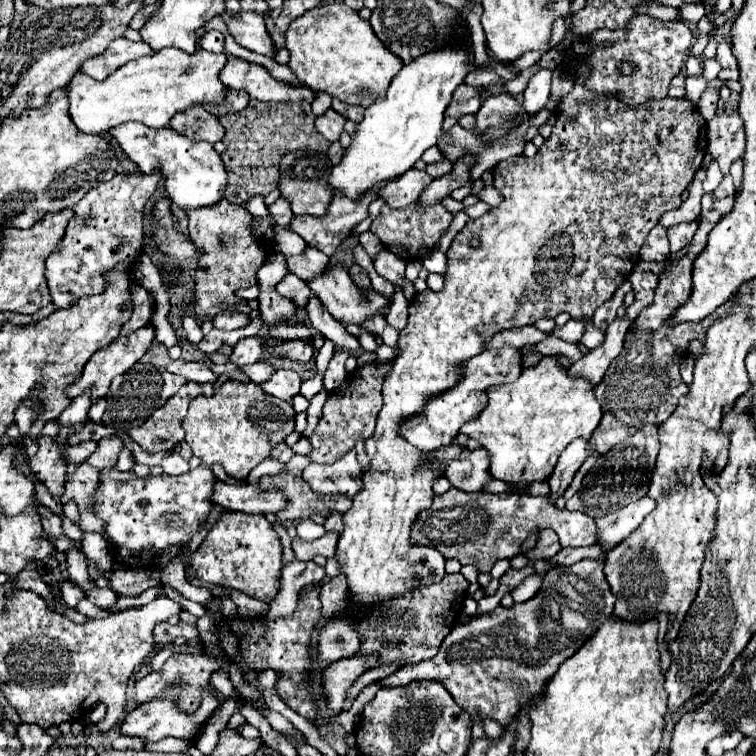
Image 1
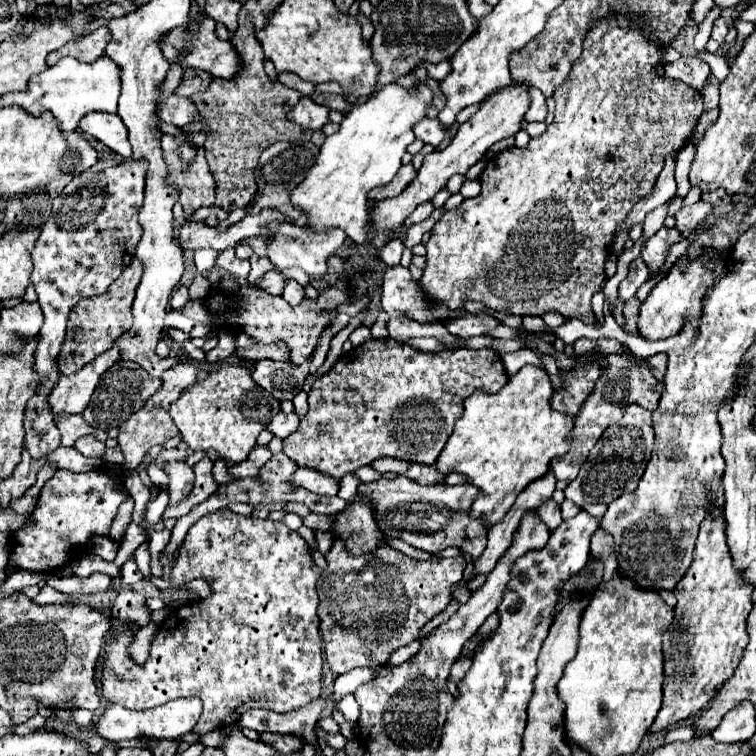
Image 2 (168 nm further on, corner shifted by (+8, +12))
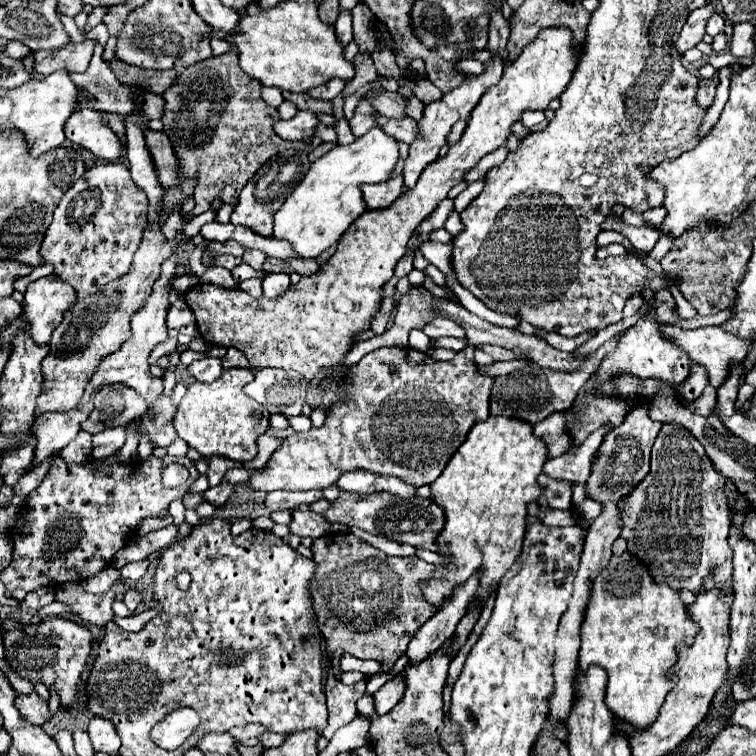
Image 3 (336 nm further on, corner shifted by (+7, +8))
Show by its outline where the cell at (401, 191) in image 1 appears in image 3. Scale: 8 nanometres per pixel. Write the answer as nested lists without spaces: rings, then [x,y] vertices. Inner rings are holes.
[[[403,176],[391,178],[385,184],[363,184],[361,192],[365,196],[367,210],[389,208],[399,198],[401,188],[403,188]]]

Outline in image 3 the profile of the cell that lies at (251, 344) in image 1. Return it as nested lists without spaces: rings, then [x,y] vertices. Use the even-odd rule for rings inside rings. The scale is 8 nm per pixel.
[[[203,358],[203,360],[197,360],[189,366],[189,374],[197,382],[213,382],[221,376],[221,372],[223,372],[223,368],[221,368],[219,358]]]

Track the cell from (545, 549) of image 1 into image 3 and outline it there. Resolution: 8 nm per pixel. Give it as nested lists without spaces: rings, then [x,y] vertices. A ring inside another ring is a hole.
[[[541,474],[537,478],[537,484],[541,484],[543,492],[539,498],[541,506],[553,506],[559,510],[567,510],[571,506],[571,494],[573,494],[573,484],[565,480],[553,480],[547,474]]]

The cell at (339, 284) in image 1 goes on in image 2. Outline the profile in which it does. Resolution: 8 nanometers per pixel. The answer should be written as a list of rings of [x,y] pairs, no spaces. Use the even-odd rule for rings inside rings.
[[[286,222],[274,224],[272,228],[276,228],[276,230],[272,230],[268,234],[272,240],[268,246],[270,262],[280,270],[302,268],[306,274],[310,274],[314,278],[320,278],[326,274],[328,256],[332,256],[346,242],[346,236],[344,236],[344,232],[340,232],[340,228],[332,228],[332,232],[308,232],[308,228],[286,224]]]

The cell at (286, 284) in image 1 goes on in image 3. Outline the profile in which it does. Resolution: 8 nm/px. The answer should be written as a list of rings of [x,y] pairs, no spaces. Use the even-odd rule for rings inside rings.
[[[251,278],[251,280],[245,280],[245,282],[239,282],[239,288],[255,298],[259,298],[263,294],[261,290],[261,278]]]

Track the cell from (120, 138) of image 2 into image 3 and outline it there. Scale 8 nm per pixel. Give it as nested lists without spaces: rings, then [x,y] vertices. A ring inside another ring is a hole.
[[[79,108],[65,122],[65,136],[73,144],[89,150],[97,158],[117,160],[121,152],[119,138],[113,134],[109,126],[101,122],[101,114],[91,108]]]

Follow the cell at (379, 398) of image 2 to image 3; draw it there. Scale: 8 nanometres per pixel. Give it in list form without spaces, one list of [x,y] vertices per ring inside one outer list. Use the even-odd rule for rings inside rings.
[[[379,348],[369,352],[355,364],[349,372],[347,390],[353,392],[353,400],[347,404],[337,404],[325,418],[321,428],[311,428],[309,432],[295,432],[285,438],[281,446],[273,452],[267,468],[253,472],[247,480],[251,490],[273,492],[273,490],[323,490],[337,482],[343,472],[367,470],[379,476],[395,476],[405,480],[405,484],[425,486],[433,484],[451,460],[453,452],[465,442],[469,428],[477,420],[489,418],[489,394],[493,378],[477,374],[473,362],[459,358],[449,362],[437,362],[425,352],[413,348]]]

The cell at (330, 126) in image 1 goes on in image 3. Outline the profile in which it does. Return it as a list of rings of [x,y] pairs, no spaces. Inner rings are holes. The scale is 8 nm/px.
[[[297,112],[297,116],[291,118],[291,120],[279,120],[273,126],[273,130],[283,140],[293,142],[293,140],[301,140],[301,138],[313,136],[317,124],[319,124],[319,120],[317,120],[317,116],[313,112]]]

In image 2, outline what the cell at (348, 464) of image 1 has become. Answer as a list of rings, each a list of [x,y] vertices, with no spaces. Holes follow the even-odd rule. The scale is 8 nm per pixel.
[[[298,468],[292,478],[296,486],[302,486],[310,492],[324,496],[336,496],[340,490],[340,480],[332,480],[332,476],[324,476],[324,472],[316,472],[316,468]]]

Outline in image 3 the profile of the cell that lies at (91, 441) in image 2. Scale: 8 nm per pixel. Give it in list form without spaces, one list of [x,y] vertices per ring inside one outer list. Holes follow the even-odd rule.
[[[79,432],[77,434],[77,438],[69,444],[69,446],[65,446],[63,450],[61,450],[61,456],[63,456],[63,460],[65,462],[89,462],[91,458],[89,458],[89,452],[91,452],[91,434],[89,432]]]

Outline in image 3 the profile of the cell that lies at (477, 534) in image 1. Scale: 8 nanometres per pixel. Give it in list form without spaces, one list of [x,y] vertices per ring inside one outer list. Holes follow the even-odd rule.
[[[341,492],[337,496],[337,500],[331,502],[331,508],[327,508],[323,512],[323,516],[329,522],[357,526],[371,534],[385,536],[385,538],[391,538],[391,540],[397,540],[403,544],[411,544],[415,548],[425,548],[425,550],[437,550],[435,538],[439,536],[439,532],[445,524],[443,510],[431,498],[413,496],[413,498],[401,500],[389,492],[379,492],[379,494],[371,494],[371,496]]]

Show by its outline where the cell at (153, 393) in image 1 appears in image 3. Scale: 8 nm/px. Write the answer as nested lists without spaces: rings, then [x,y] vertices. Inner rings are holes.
[[[123,384],[101,388],[95,394],[93,402],[95,402],[93,412],[81,424],[81,428],[87,430],[89,434],[97,434],[107,428],[129,424],[131,420],[147,412],[147,404],[143,402],[143,398],[135,396],[135,392]]]

